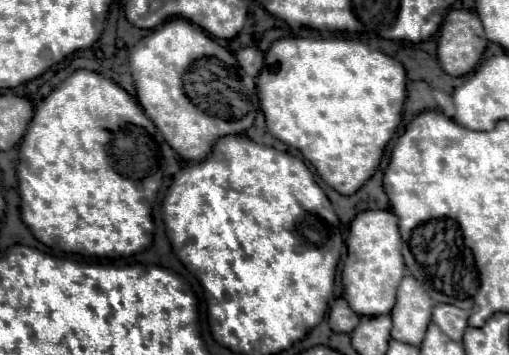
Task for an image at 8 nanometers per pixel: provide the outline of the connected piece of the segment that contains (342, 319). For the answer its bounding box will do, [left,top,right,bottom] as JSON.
[328,298,360,334]

